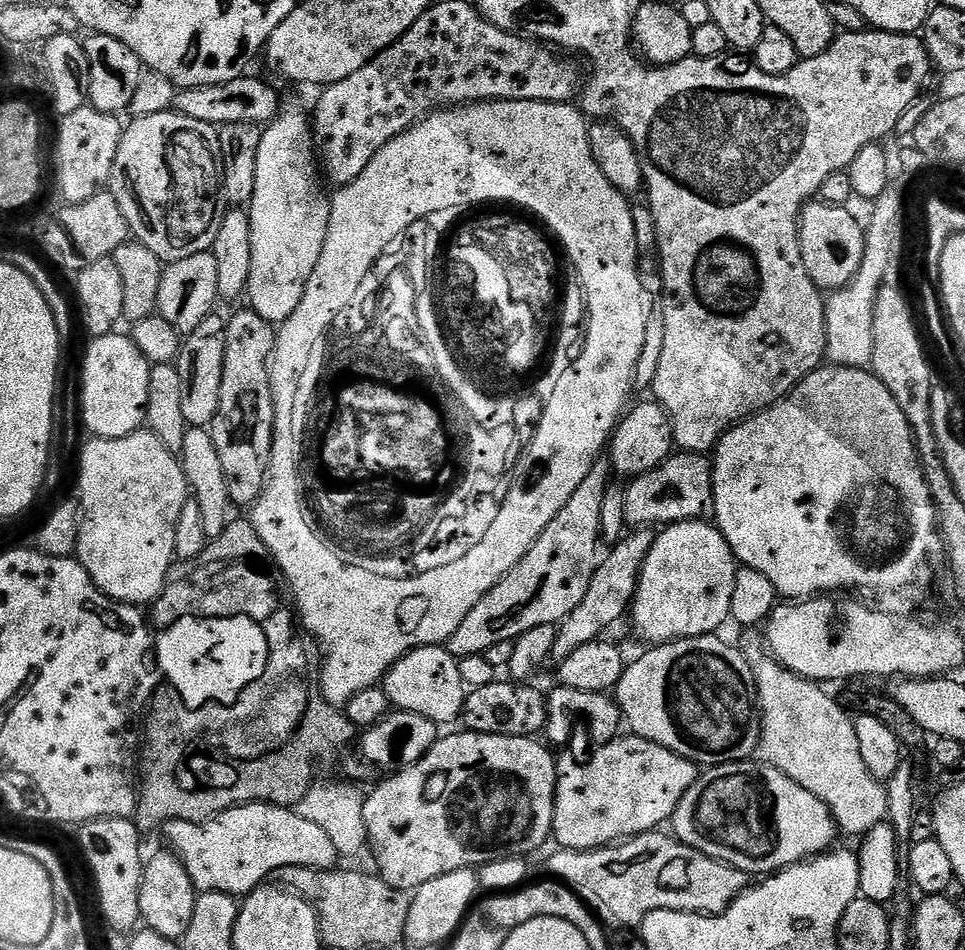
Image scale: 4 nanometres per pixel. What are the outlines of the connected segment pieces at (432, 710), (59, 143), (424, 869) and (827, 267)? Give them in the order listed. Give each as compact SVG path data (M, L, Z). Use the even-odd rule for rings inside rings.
M447 647L412 649L393 666L382 681L389 705L401 712L422 714L422 718L430 718L437 726L445 726L451 720L459 721L466 695L462 674L458 674L459 665L459 659L450 655Z
M85 106L59 121L60 133L56 136L56 180L60 183L60 192L67 203L86 202L86 198L97 196L111 181L114 158L118 158L118 146L125 129L120 120L119 115Z
M460 730L457 736L445 735L436 741L436 745L424 755L421 760L409 768L401 768L399 772L389 775L371 793L367 793L364 801L364 821L368 831L370 852L376 855L378 875L385 880L391 888L401 890L415 890L421 888L426 882L438 878L442 874L450 874L454 870L463 868L479 869L485 864L492 864L495 860L510 858L511 856L527 857L528 852L536 852L552 836L552 819L556 809L556 765L557 757L551 756L539 739L530 736L495 736L494 734L478 734Z
M809 202L804 205L804 210L800 213L800 249L802 250L802 262L806 266L806 274L810 274L817 288L828 294L847 286L856 277L864 261L866 228L863 223L859 224L848 211L847 207L839 208L833 204Z

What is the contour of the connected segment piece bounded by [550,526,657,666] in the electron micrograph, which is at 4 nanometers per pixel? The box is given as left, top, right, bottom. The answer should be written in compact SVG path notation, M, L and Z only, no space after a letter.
M645 526L629 531L615 546L612 552L603 557L596 565L594 578L590 578L590 590L586 590L586 598L559 625L556 641L550 657L553 665L559 666L578 650L578 646L586 646L586 642L594 642L605 635L607 628L612 628L620 619L625 619L636 599L636 586L640 582L640 571L656 541L657 533Z

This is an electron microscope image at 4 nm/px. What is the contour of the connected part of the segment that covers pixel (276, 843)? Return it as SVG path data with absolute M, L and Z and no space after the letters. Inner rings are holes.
M240 804L237 808L227 808L217 816L211 816L202 824L192 824L188 820L170 820L162 829L168 835L167 847L176 853L176 857L186 866L192 885L197 893L227 892L230 896L243 898L256 891L265 883L268 875L279 873L282 868L315 868L326 872L337 867L338 857L334 842L314 822L306 822L299 811L292 808L280 808L276 804Z

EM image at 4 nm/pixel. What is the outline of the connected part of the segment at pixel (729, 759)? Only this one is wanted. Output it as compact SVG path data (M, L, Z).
M716 634L707 636L691 636L685 640L673 640L671 644L658 644L649 647L636 661L629 663L624 669L622 678L614 689L614 699L620 705L620 715L623 723L630 727L631 735L640 736L644 740L654 742L658 746L666 746L674 754L692 761L697 766L715 766L718 764L737 764L739 760L749 759L760 744L760 714L756 703L756 683L752 667L748 664L747 655L739 647L731 648L721 637Z

